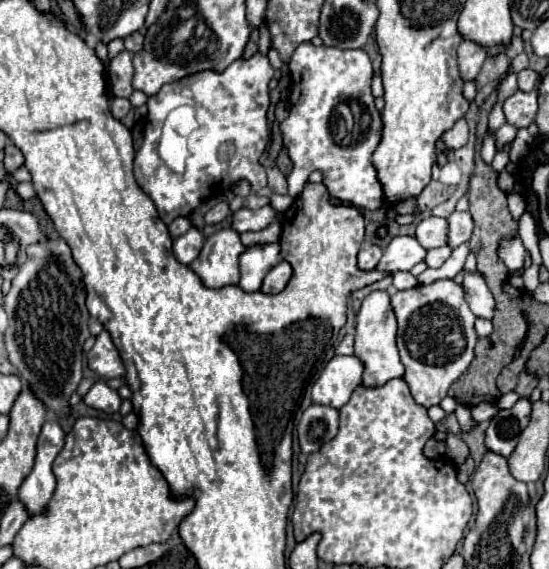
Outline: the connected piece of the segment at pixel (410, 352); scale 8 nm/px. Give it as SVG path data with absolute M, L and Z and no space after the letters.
M436 280L436 282L428 284L428 286L418 284L418 286L410 288L410 290L396 292L392 296L392 308L394 308L396 320L398 320L398 350L400 350L402 364L406 368L404 380L410 386L412 398L420 406L430 408L430 406L438 404L446 396L450 384L462 372L466 372L466 368L470 366L470 362L474 358L474 346L476 346L476 340L478 340L478 336L474 332L476 316L468 308L462 284L458 284L454 280Z

